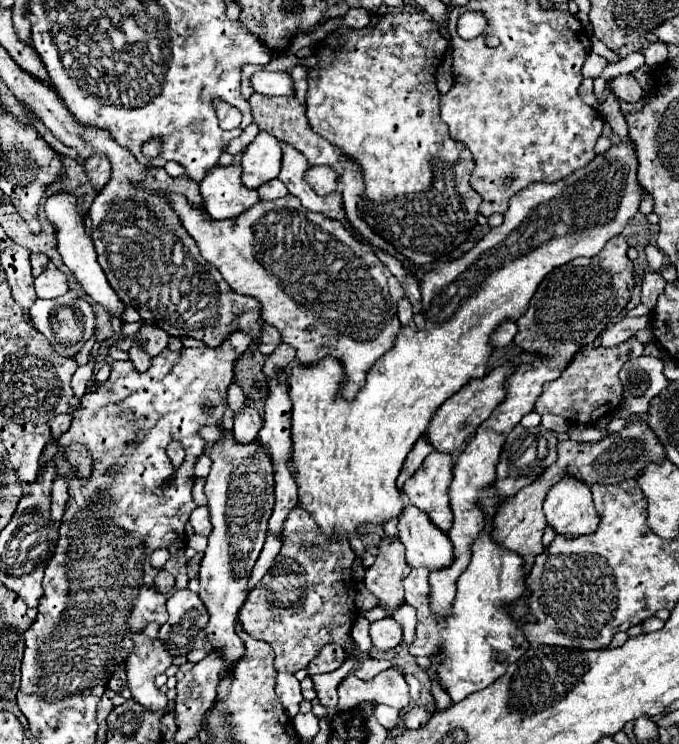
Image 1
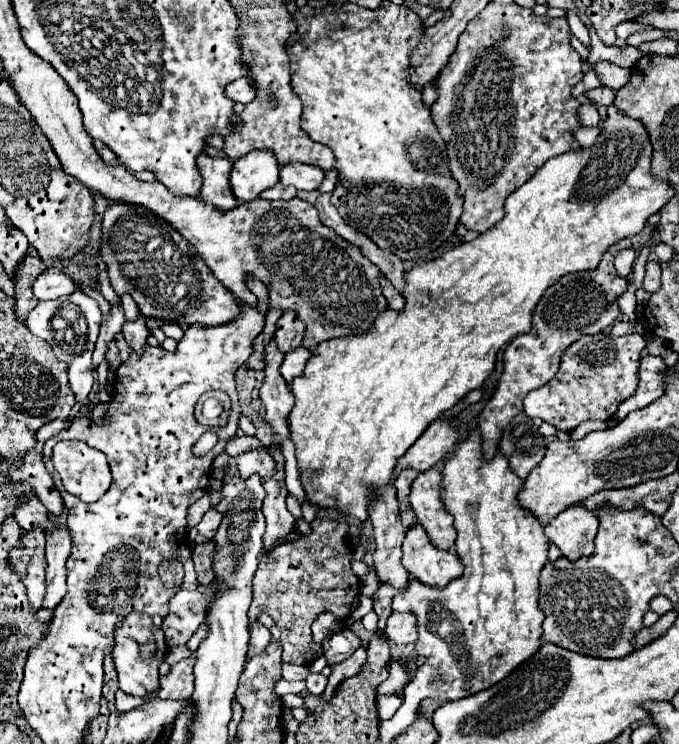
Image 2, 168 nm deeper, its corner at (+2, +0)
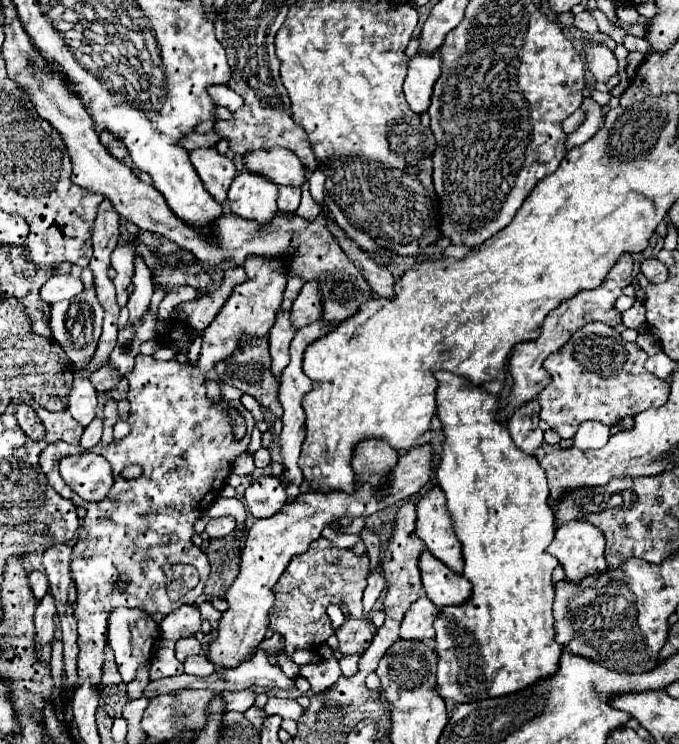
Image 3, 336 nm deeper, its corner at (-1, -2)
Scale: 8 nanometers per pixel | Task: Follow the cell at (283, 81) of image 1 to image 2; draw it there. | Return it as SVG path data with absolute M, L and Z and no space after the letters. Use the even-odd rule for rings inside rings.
M241 77L241 79L233 81L233 83L229 83L229 87L225 91L227 91L227 97L231 101L243 103L243 105L247 105L247 103L251 103L255 99L255 87L251 85L251 81L247 77Z

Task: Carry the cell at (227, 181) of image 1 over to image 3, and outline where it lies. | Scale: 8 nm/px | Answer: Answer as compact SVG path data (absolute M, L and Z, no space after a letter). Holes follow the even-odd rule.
M202 147L202 149L190 151L190 161L192 161L194 169L198 171L200 179L204 181L206 191L216 201L224 203L230 181L234 179L234 173L236 173L232 159L228 159L226 155L220 155L212 147Z

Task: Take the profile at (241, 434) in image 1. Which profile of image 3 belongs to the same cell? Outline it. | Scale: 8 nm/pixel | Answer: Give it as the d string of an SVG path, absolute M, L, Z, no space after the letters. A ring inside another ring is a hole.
M262 475L248 485L248 489L244 493L244 499L246 499L248 511L256 519L264 519L264 517L270 517L270 515L278 513L284 507L286 491L284 491L278 477Z

